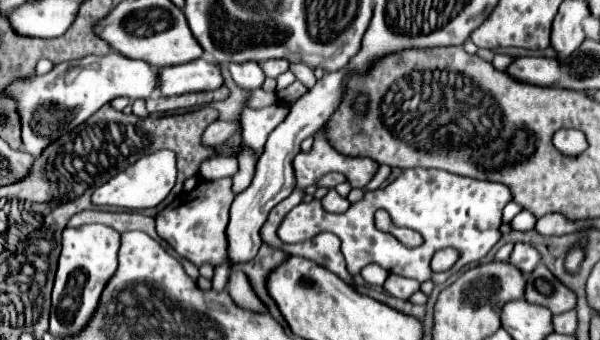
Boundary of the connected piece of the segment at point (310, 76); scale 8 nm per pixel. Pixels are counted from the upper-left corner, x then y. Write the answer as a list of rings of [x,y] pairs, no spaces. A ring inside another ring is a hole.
[[[292,63],[292,65],[290,65],[290,71],[296,75],[296,79],[298,79],[304,87],[308,87],[308,89],[314,87],[316,77],[314,77],[314,71],[312,71],[310,67],[306,67],[304,63]]]

